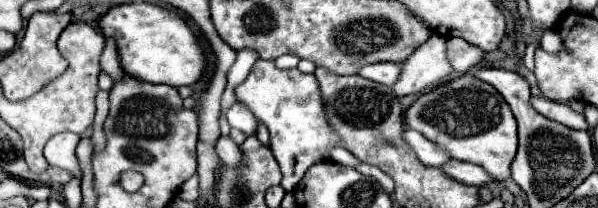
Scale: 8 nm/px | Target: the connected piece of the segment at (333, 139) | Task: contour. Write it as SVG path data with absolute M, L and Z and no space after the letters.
M258 60L254 64L252 72L248 74L248 78L236 88L236 98L240 102L244 102L252 110L252 114L268 126L268 130L270 130L270 146L272 146L274 158L280 164L280 170L282 170L282 176L284 176L282 178L282 188L286 192L292 192L296 188L296 184L302 180L304 172L312 164L328 160L330 150L334 146L342 144L340 136L334 132L334 128L330 126L330 122L326 118L320 86L318 86L318 80L316 80L314 74L302 74L296 68L294 70L278 70L272 60Z

